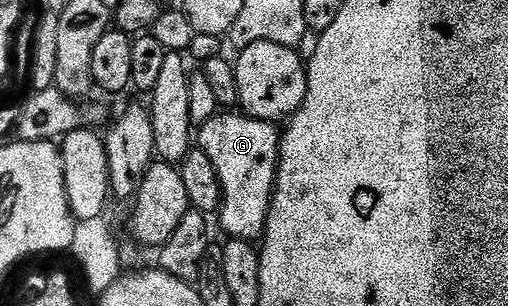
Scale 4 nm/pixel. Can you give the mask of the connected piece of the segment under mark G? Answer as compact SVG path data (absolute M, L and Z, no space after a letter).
M218 113L212 115L206 123L199 128L199 139L201 135L201 143L199 143L200 150L207 153L207 157L214 166L215 173L221 182L221 206L219 208L219 216L221 215L221 227L226 231L226 236L229 239L247 239L250 241L257 241L265 234L265 222L269 216L269 203L273 199L273 184L277 181L277 160L281 154L281 137L282 132L276 131L274 124L267 119L253 119L250 115L244 113Z

